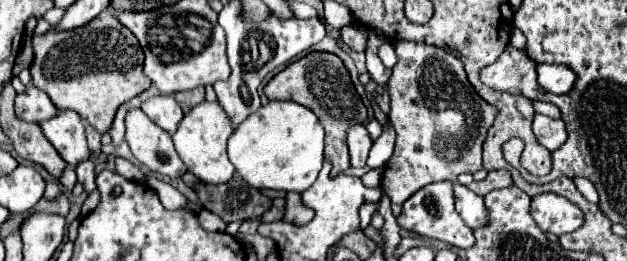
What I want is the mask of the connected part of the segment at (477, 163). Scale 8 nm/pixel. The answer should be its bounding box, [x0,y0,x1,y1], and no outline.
[380,42,498,218]

